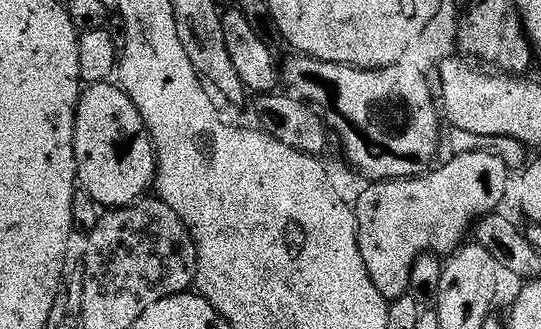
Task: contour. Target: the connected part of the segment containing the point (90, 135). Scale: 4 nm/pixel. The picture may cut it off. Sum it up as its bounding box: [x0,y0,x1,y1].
[74,83,158,210]

